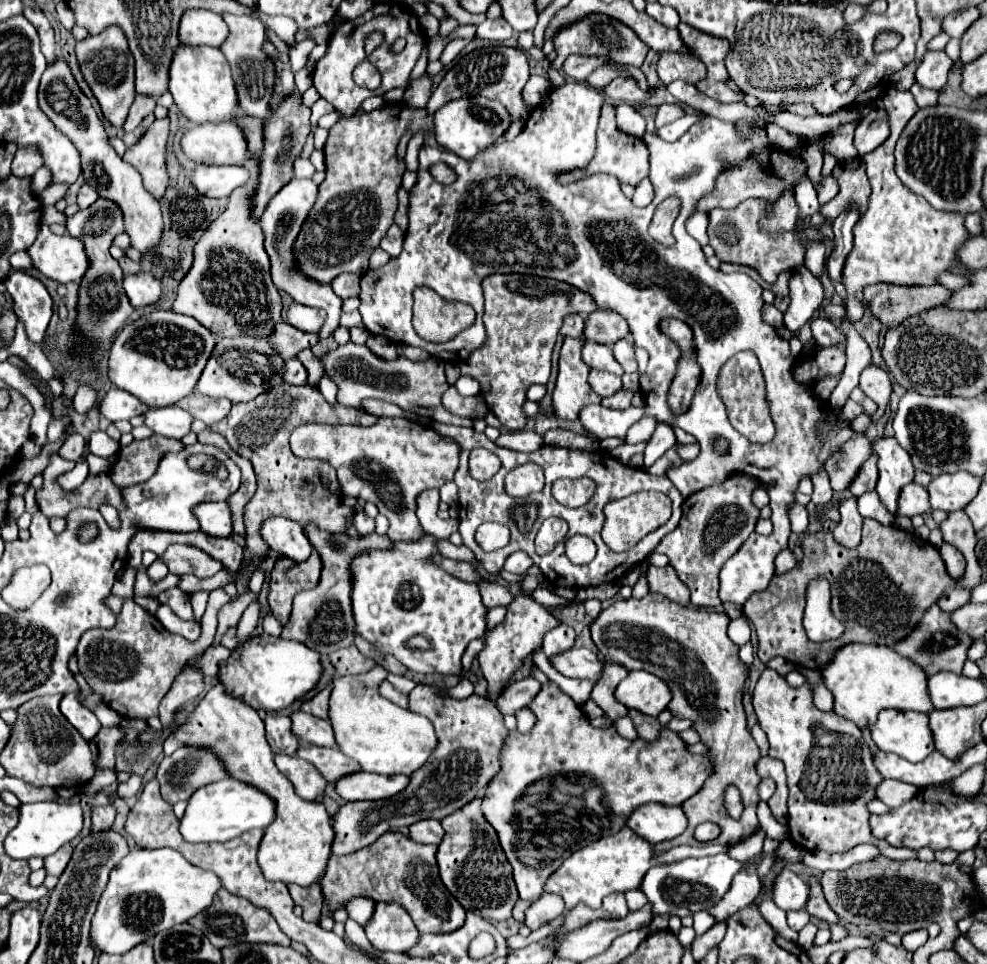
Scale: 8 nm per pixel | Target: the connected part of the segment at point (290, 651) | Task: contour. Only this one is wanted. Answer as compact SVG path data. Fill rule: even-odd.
M261 634L239 644L227 660L219 662L217 672L217 680L223 682L225 690L255 710L281 710L289 706L315 688L319 676L319 652L303 646L301 642L289 642L269 634Z

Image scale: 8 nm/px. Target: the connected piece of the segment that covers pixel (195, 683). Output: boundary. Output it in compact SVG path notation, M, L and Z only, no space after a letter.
M193 670L181 672L175 678L171 690L167 692L167 696L163 698L163 702L159 706L159 718L163 722L163 728L171 728L177 708L181 704L193 700L201 692L203 692L203 676L199 672L193 672Z

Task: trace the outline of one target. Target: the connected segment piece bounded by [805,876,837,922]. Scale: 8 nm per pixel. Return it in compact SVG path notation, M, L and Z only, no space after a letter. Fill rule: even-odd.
M809 876L807 882L811 882L811 898L807 900L805 910L807 910L811 916L815 916L815 918L819 918L819 920L823 920L823 922L837 922L835 912L833 912L833 910L829 908L829 904L825 902L825 896L823 896L823 890L821 890L819 880L817 880L815 876Z

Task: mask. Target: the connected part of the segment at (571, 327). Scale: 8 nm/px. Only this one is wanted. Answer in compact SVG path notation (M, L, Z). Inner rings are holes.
M569 314L563 320L563 326L561 326L559 334L561 336L571 336L571 338L583 338L583 322L585 322L583 314Z

